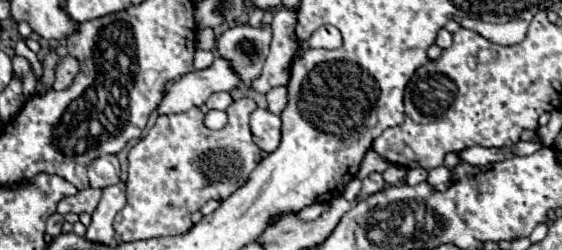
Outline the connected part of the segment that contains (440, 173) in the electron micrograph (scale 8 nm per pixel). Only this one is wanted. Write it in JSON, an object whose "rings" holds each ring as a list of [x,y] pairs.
{"rings":[[[436,167],[436,169],[432,169],[432,171],[428,173],[428,183],[434,185],[434,179],[442,179],[442,181],[440,181],[442,187],[448,185],[446,179],[450,179],[450,169],[446,169],[446,167]]]}

